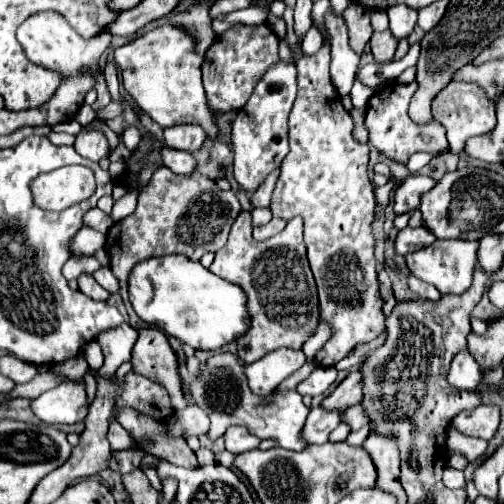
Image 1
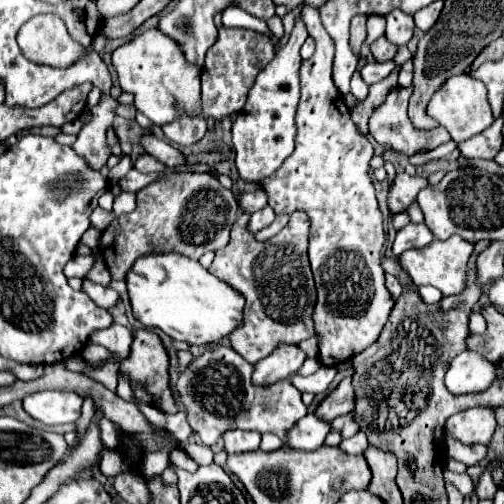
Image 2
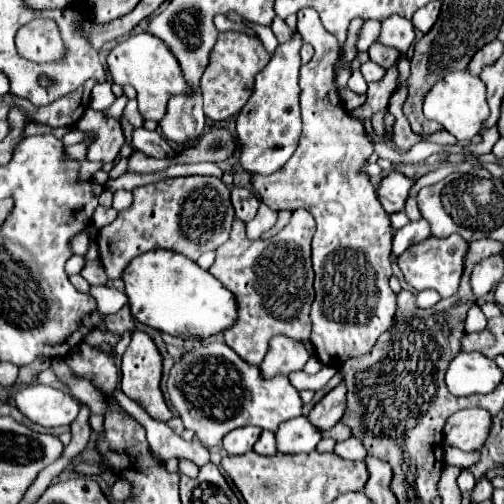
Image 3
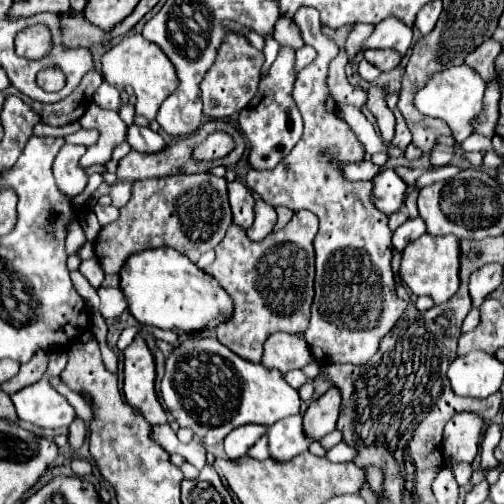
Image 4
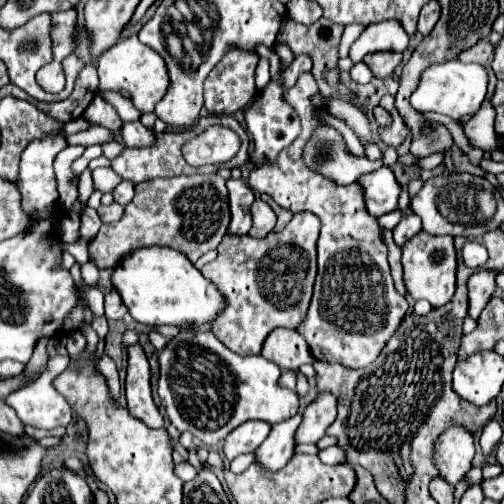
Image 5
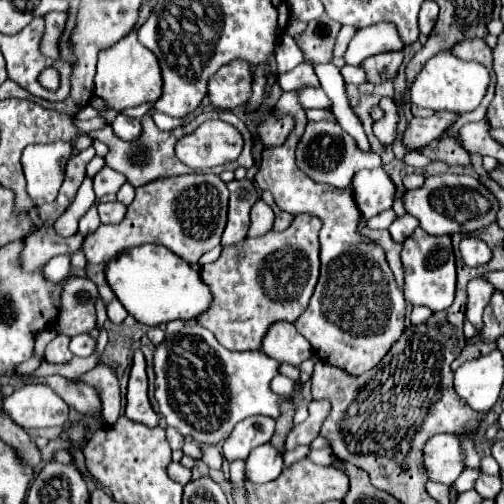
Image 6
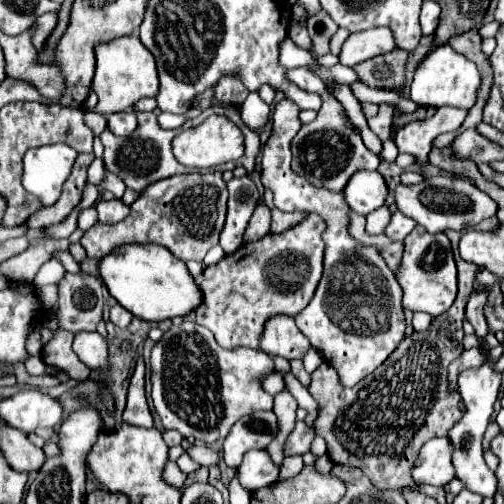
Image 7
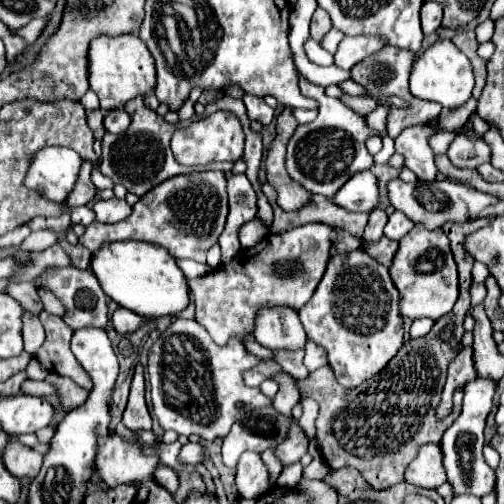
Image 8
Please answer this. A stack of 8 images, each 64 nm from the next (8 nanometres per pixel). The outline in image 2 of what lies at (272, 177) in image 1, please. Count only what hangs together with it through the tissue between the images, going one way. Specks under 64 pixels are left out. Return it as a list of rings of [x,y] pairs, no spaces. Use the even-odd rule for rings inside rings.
[[[258,188],[256,192],[240,194],[238,202],[240,202],[242,210],[246,210],[246,212],[250,212],[250,214],[252,214],[252,212],[256,212],[256,210],[260,210],[260,208],[268,206],[268,196],[266,196],[266,190],[264,190],[264,188]]]

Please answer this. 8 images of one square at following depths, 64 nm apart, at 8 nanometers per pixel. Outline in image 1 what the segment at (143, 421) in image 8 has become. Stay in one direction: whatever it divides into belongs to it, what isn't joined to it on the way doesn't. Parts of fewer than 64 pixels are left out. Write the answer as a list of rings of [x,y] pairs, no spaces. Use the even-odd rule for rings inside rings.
[[[140,328],[138,340],[132,350],[132,370],[148,376],[158,384],[164,384],[172,396],[176,410],[186,408],[190,402],[182,390],[182,378],[178,374],[178,356],[174,354],[168,338],[158,328]]]

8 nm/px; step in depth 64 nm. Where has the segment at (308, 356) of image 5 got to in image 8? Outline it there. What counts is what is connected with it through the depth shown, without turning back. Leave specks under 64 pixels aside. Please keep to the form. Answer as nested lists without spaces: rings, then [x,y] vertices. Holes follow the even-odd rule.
[[[290,308],[260,312],[254,338],[268,350],[304,350],[308,340],[304,328],[300,328],[298,312],[292,312]]]

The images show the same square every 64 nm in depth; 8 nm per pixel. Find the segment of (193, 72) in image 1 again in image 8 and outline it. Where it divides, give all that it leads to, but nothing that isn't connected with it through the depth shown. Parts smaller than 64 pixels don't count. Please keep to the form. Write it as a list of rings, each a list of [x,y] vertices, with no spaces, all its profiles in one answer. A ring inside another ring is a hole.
[[[100,36],[92,40],[90,50],[90,88],[98,94],[100,98],[100,108],[102,110],[116,110],[124,106],[128,100],[136,96],[146,96],[154,90],[156,86],[156,68],[154,68],[154,58],[148,52],[146,44],[134,36]]]

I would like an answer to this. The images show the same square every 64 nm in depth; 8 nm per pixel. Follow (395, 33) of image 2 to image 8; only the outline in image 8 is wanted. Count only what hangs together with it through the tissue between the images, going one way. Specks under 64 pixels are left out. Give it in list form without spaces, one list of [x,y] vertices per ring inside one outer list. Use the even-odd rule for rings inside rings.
[[[346,36],[336,52],[336,66],[350,70],[354,64],[362,62],[366,56],[372,56],[376,52],[380,52],[384,46],[388,46],[388,42],[382,36]]]

